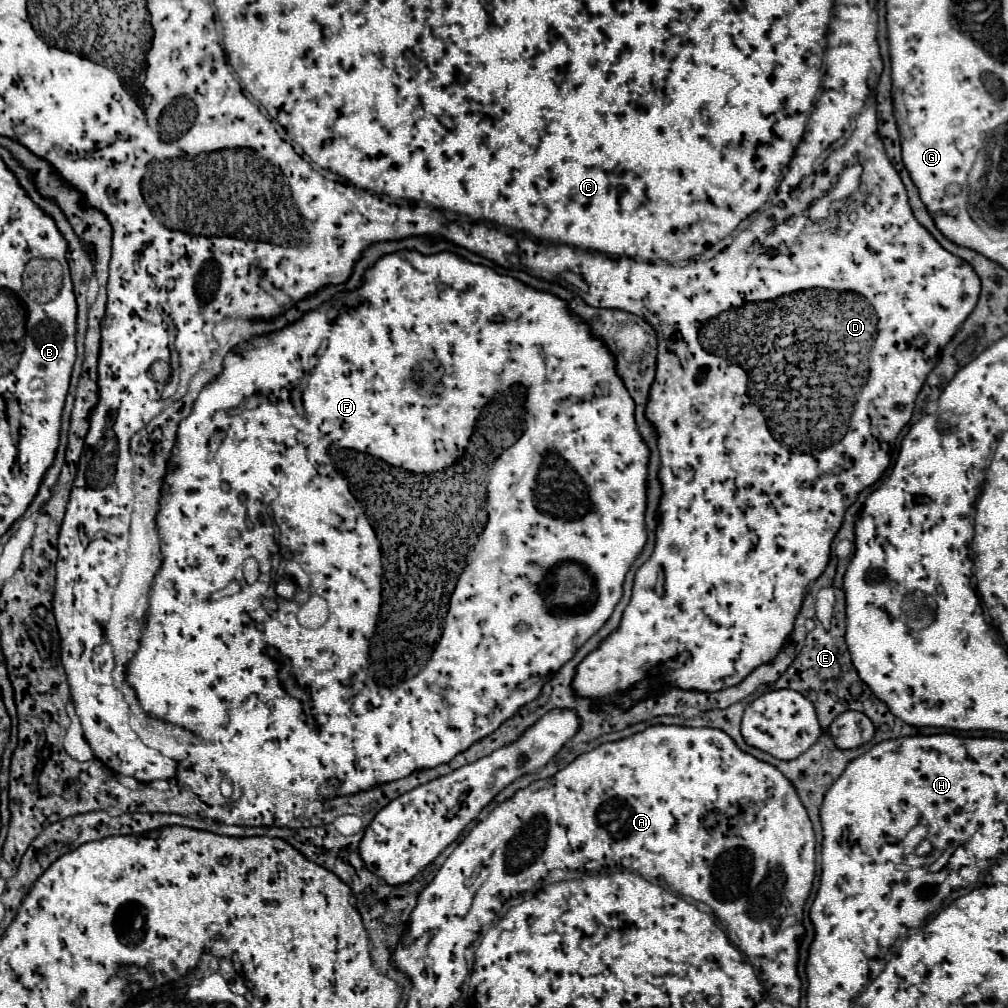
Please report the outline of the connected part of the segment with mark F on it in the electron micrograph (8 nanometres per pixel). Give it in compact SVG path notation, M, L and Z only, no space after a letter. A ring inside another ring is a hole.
M392 253L368 269L364 281L354 293L336 295L336 301L332 299L320 309L306 313L286 329L244 343L240 353L228 353L222 373L202 389L192 413L180 423L178 443L172 451L156 517L164 563L150 591L148 625L140 649L128 663L126 681L134 687L146 713L190 729L214 747L212 753L200 759L202 765L182 765L178 769L182 781L190 783L194 791L196 783L220 783L226 773L232 783L278 785L278 789L300 797L332 799L402 779L416 769L448 763L456 753L496 731L522 705L536 699L546 679L606 623L622 597L626 571L646 543L644 483L650 453L634 423L634 401L614 371L614 357L590 335L588 325L568 313L562 299L534 291L512 277L498 275L490 267L468 263L454 253ZM276 527L280 531L282 553L290 553L310 577L308 589L300 591L296 601L290 603L278 599L274 591L268 593L276 577L270 563L264 577L268 585L260 583L260 579L254 585L246 585L242 577L246 557L254 557L260 563L260 531L274 533ZM562 559L582 563L592 575L598 593L592 607L574 613L556 613L544 605L542 581ZM230 581L238 581L242 591L212 601L210 595L224 589ZM310 595L322 595L328 601L330 617L322 627L302 631L302 625L296 621L296 611ZM282 659L292 663L298 685L310 689L310 715L298 697L286 693L278 677L282 665L276 661Z

